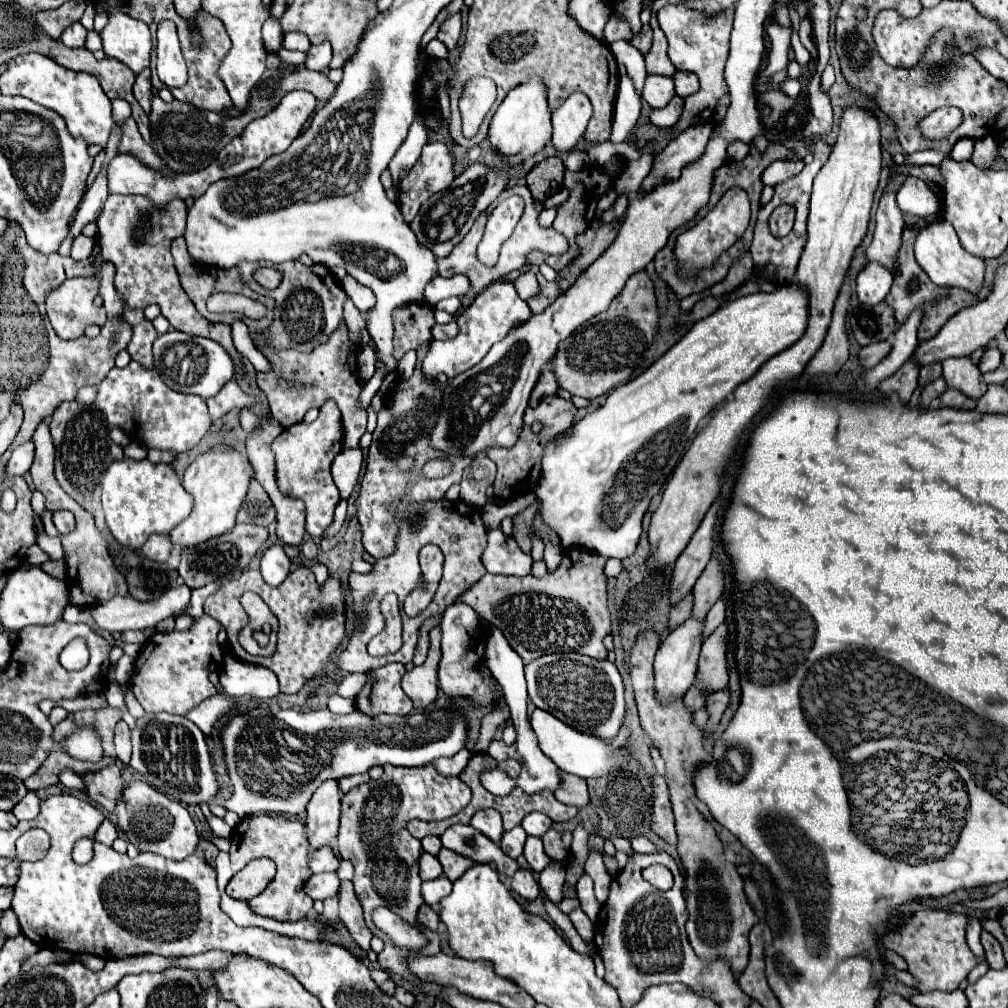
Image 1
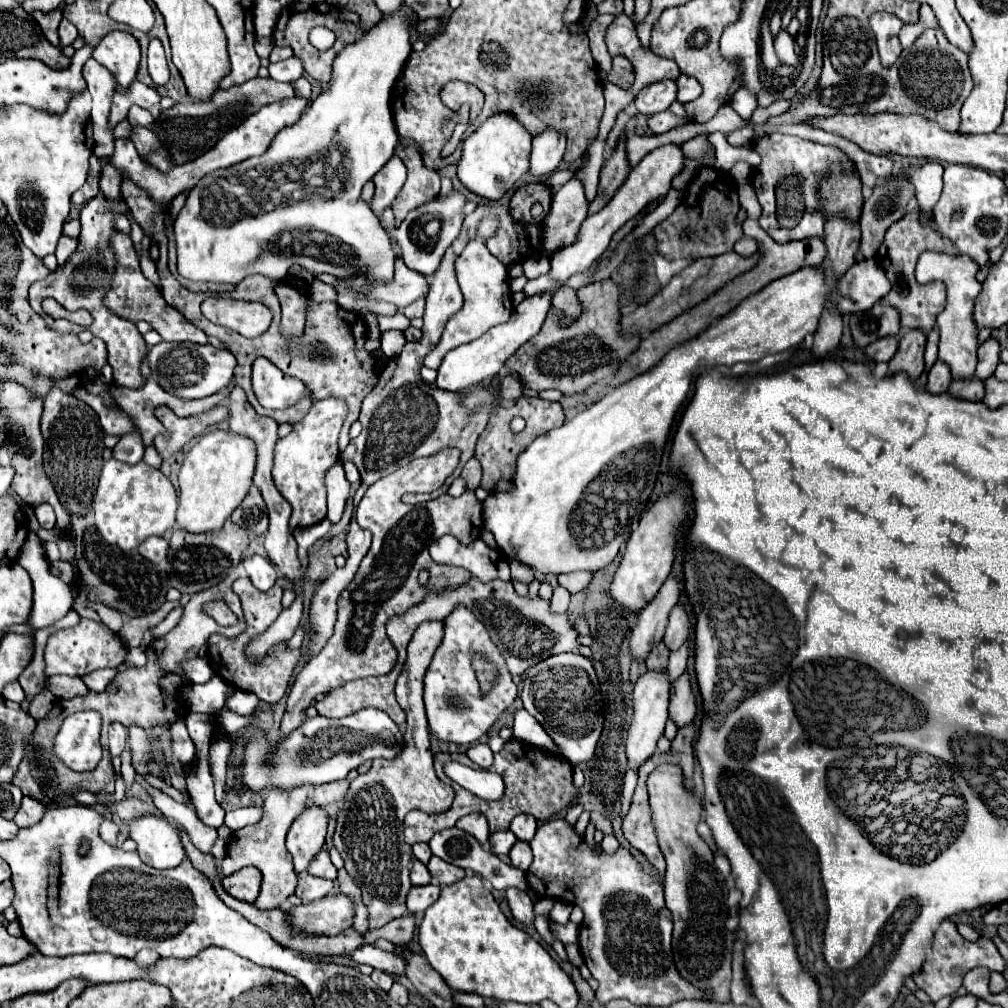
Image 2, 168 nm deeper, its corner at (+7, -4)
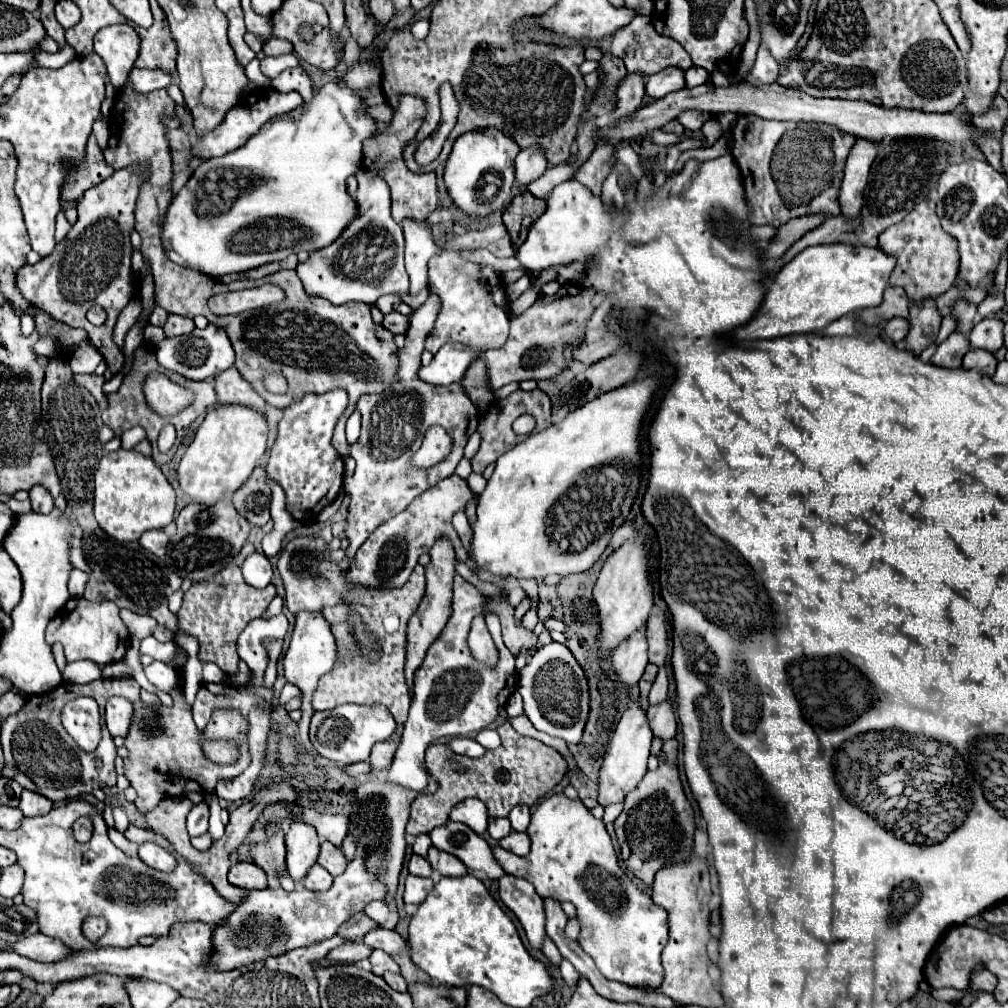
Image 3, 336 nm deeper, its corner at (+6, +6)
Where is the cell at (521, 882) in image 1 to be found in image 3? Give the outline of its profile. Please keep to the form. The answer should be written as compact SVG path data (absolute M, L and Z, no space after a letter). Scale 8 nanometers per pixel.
M503 875L499 879L499 897L521 921L525 935L533 949L543 949L545 941L545 917L543 899L537 895L533 885L525 879L513 875Z

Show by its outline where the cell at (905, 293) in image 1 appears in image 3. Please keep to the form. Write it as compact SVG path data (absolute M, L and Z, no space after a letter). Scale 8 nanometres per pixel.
M931 199L921 201L907 213L897 225L891 225L881 233L879 247L885 253L895 253L897 265L889 277L891 287L903 287L911 301L921 301L925 297L939 297L945 293L957 279L957 241L953 241L939 223L935 205Z

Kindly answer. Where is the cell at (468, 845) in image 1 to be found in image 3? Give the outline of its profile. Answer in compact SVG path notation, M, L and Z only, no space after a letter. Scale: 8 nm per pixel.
M447 821L429 833L433 847L455 855L469 871L483 871L489 879L499 879L505 871L493 861L493 853L483 837L473 833L467 825Z

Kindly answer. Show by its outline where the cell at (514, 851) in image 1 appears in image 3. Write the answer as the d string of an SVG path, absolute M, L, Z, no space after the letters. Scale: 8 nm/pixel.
M489 819L489 827L487 827L489 835L499 841L501 837L509 835L511 833L511 823L507 819Z

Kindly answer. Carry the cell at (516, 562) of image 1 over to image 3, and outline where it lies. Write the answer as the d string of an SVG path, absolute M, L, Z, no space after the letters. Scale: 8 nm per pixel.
M457 511L455 515L453 515L453 527L455 527L455 531L459 533L459 537L461 537L461 541L463 541L463 547L467 549L469 547L469 521L467 521L467 515L465 515L465 511Z

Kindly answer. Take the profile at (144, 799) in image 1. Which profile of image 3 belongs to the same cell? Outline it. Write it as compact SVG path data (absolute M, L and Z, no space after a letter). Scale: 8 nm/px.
M143 843L139 847L139 857L147 867L153 867L153 869L163 871L163 873L171 873L177 867L175 857L155 843Z

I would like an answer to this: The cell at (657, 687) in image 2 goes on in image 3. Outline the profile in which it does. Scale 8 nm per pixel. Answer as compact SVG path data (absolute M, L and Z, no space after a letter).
M635 701L633 705L629 705L629 709L623 713L619 725L615 727L613 737L609 741L609 749L607 749L607 753L603 757L603 763L601 763L601 769L599 769L599 783L597 783L599 785L599 795L597 795L597 801L599 801L601 807L623 801L625 795L637 787L637 783L643 779L643 775L647 771L651 741L653 741L653 733L649 729L647 715L643 713L639 703Z

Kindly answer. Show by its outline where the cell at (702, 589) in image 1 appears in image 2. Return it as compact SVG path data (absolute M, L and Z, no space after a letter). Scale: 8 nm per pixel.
M680 603L678 607L672 609L670 613L670 621L666 627L666 635L664 635L664 643L670 647L670 651L678 649L682 643L686 643L686 639L692 633L692 615L688 611L688 607L684 603Z

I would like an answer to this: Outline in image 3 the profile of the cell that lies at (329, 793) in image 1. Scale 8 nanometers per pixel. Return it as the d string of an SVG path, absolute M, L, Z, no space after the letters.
M293 821L287 835L285 835L285 847L287 847L287 873L295 883L301 883L309 867L317 861L319 855L319 839L313 825L307 825L303 821Z

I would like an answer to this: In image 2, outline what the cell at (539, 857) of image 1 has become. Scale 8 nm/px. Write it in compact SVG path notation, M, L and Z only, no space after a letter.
M518 841L512 851L510 851L510 859L512 859L512 865L522 869L522 871L528 871L528 867L532 865L532 849L526 841Z

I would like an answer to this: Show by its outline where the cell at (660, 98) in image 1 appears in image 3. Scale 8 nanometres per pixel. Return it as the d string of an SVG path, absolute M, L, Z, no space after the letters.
M667 67L655 75L649 75L645 83L645 91L653 99L661 99L681 87L685 87L685 71L681 71L679 67Z

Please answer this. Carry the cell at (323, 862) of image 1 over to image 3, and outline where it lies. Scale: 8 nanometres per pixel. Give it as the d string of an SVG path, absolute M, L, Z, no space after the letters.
M329 841L321 843L321 853L319 853L317 863L321 863L333 877L341 875L345 871L345 867L347 867L347 859L345 859L341 847L337 847L337 845L329 843Z

